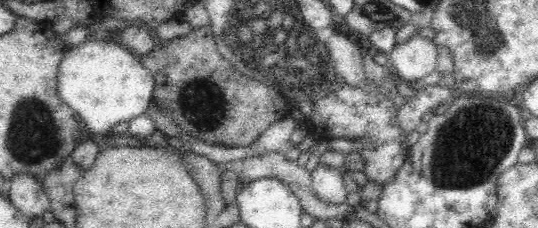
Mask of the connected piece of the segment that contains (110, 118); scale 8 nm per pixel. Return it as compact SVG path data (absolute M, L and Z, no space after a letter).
M86 39L76 48L68 49L60 63L56 84L58 96L78 113L87 136L108 136L117 124L145 113L154 92L154 77L138 56L110 40Z

